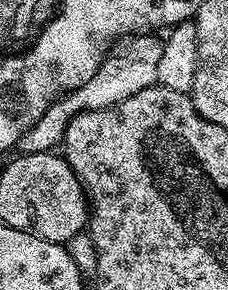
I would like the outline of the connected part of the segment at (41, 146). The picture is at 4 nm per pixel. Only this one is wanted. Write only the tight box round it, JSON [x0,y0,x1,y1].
[17,34,163,155]

